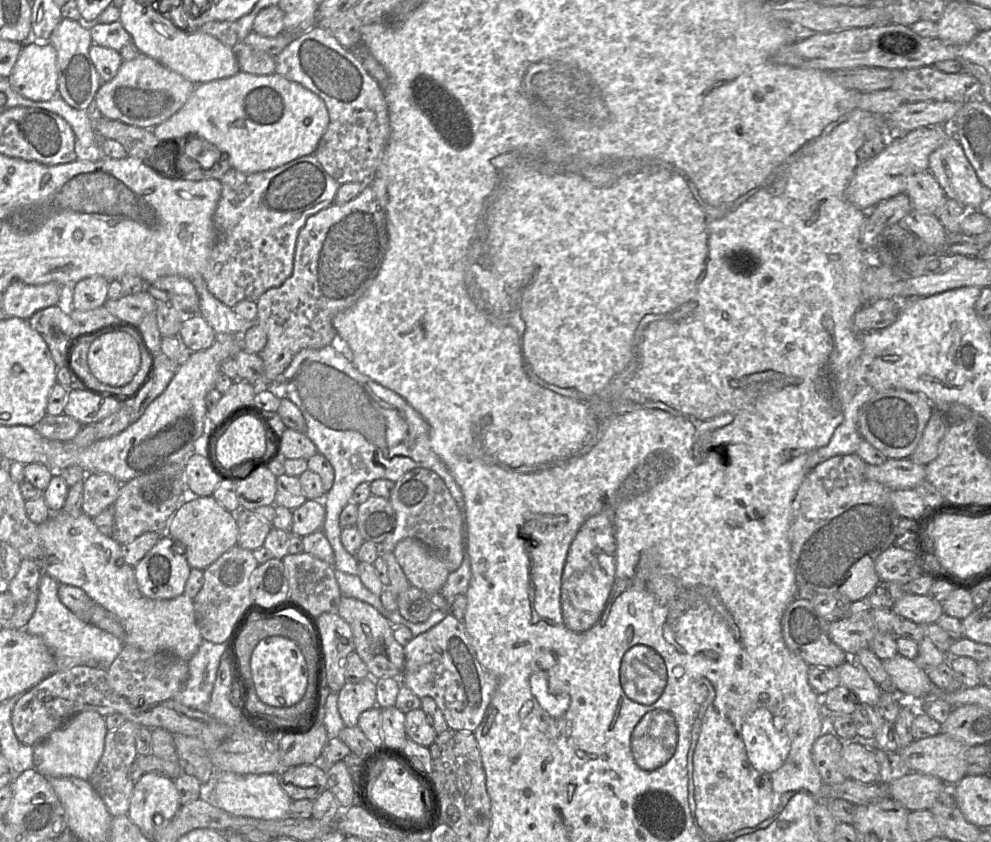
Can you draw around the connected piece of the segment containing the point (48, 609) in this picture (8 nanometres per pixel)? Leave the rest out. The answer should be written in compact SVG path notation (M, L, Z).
M42 573L38 584L38 602L30 618L26 631L43 639L52 651L57 670L67 670L76 665L107 668L113 663L123 648L123 642L89 621L82 620L67 608L58 597L59 582Z

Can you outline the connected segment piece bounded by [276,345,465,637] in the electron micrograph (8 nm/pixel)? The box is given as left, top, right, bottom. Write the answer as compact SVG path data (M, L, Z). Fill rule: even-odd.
M332 345L298 352L276 384L276 389L300 409L306 422L305 435L313 441L318 453L328 459L335 472L334 484L323 498L326 517L322 531L334 552L333 567L342 596L372 605L394 627L406 626L414 637L428 631L441 622L447 612L434 609L425 622L412 623L398 611L386 611L380 596L373 594L361 582L358 576L359 562L344 548L339 523L342 510L351 502L353 492L359 484L371 483L377 479L396 482L406 472L419 467L430 469L443 479L464 514L462 491L444 461L431 448L428 422L399 394L360 373Z

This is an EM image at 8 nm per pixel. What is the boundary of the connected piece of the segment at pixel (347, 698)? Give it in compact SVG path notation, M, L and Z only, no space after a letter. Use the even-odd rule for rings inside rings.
M367 677L358 683L345 683L338 692L338 711L347 727L358 724L359 716L377 706L376 680Z

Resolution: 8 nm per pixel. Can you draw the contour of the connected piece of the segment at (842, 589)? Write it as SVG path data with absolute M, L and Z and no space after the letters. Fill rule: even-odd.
M857 454L833 456L810 470L799 486L793 502L793 519L789 531L791 566L798 588L806 588L817 594L834 595L841 600L853 603L867 597L881 582L875 569L875 563L879 555L894 545L897 536L897 527L901 517L892 504L890 498L891 489L868 479L865 474L866 466L867 464Z

